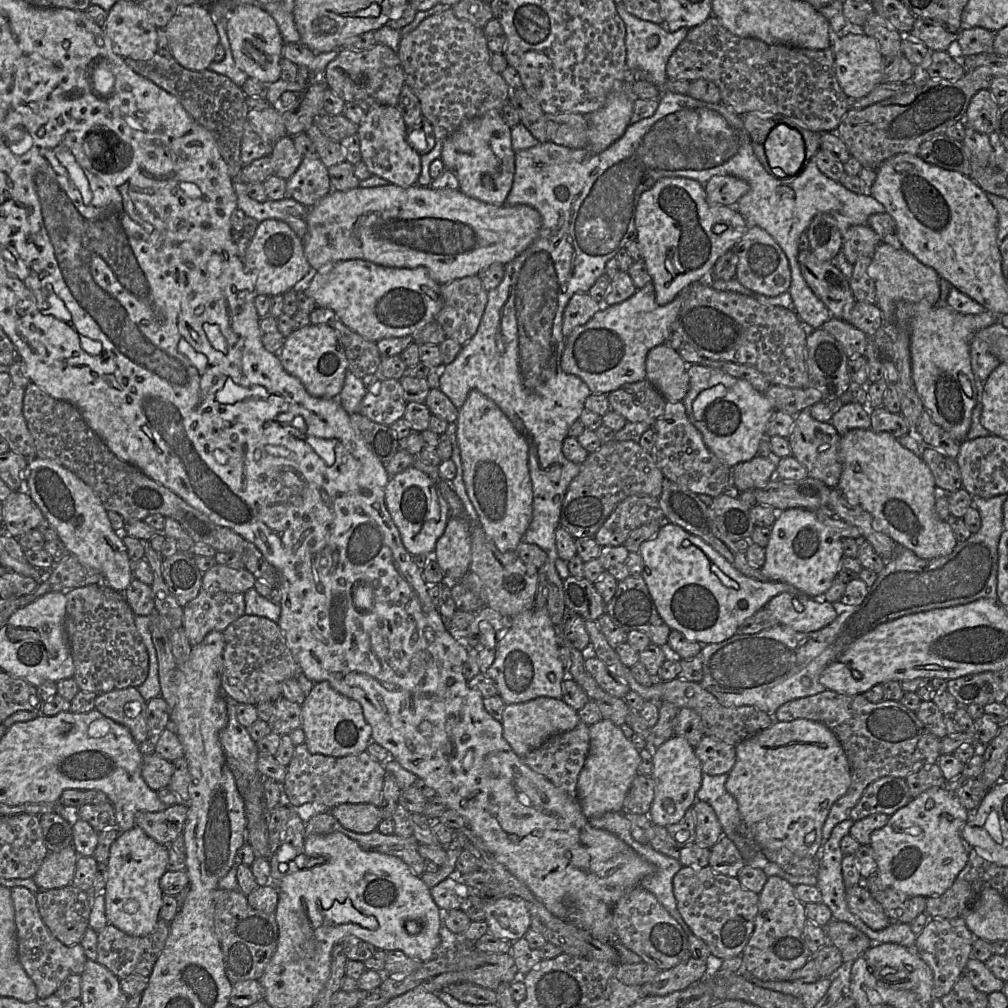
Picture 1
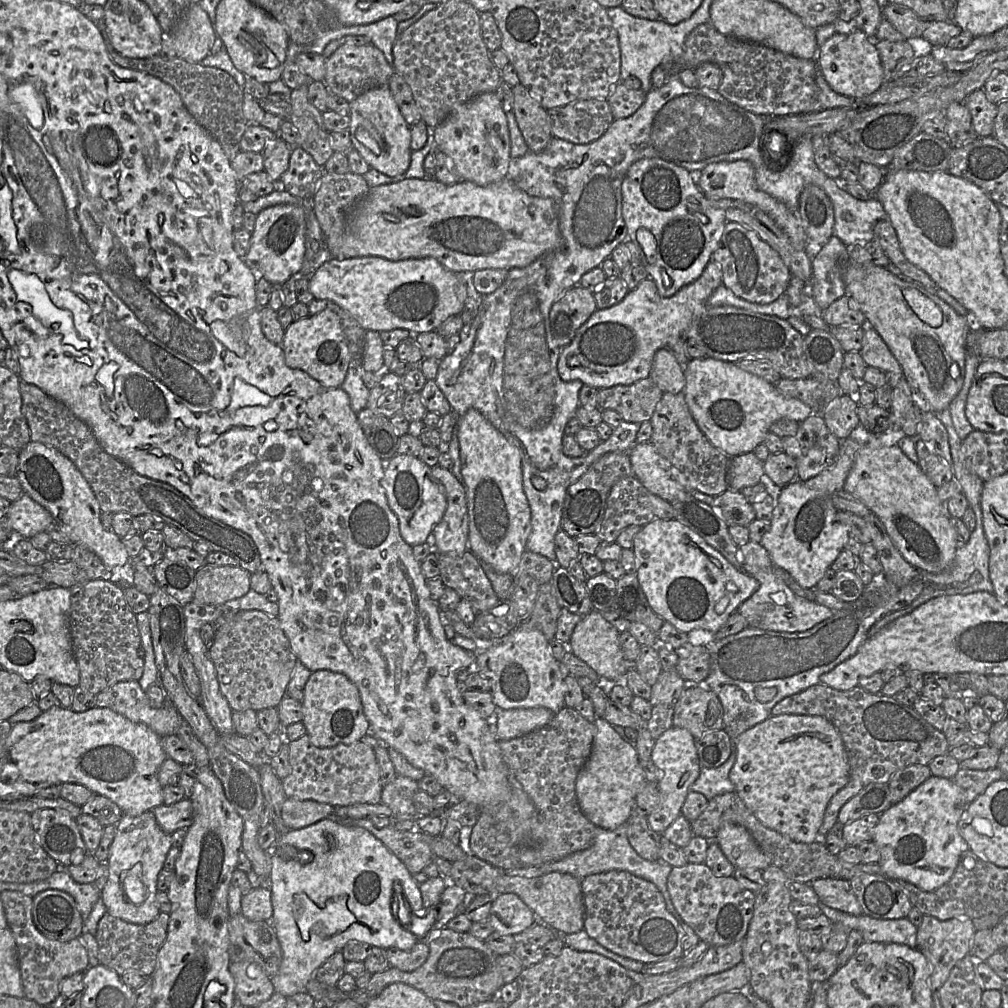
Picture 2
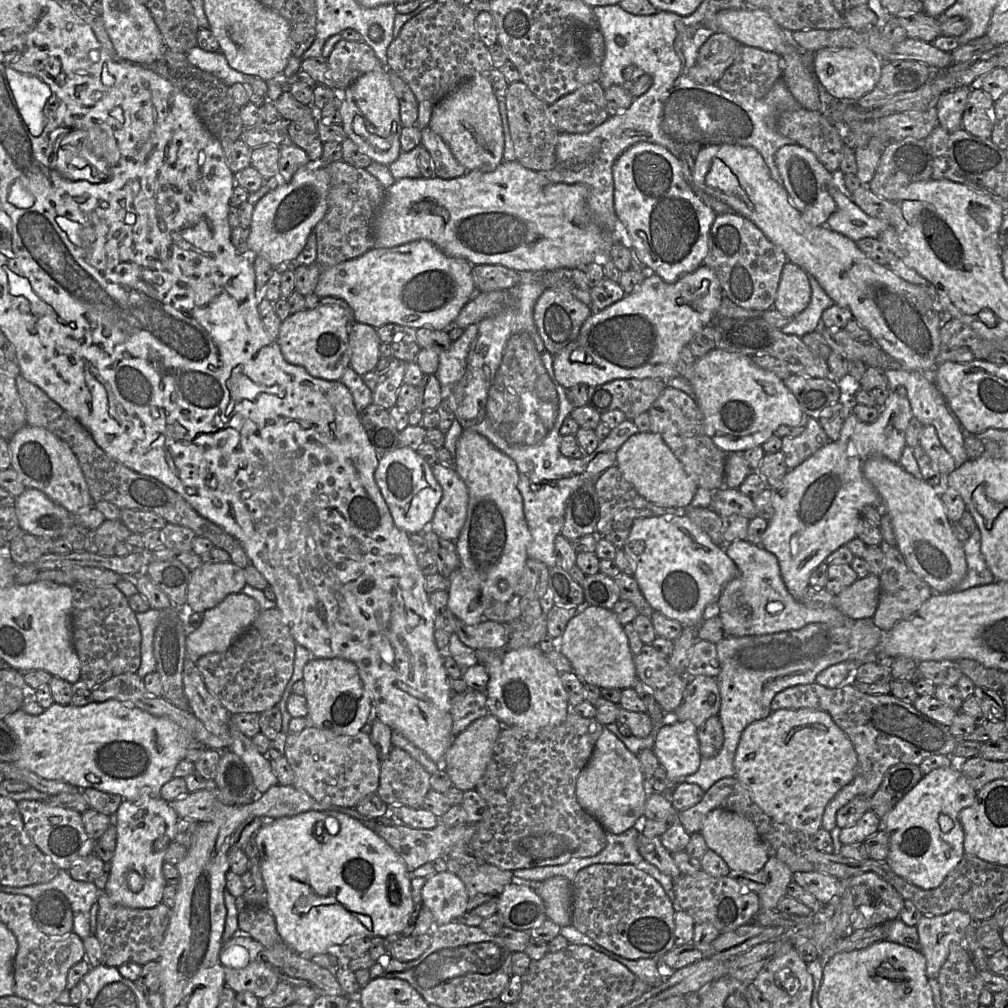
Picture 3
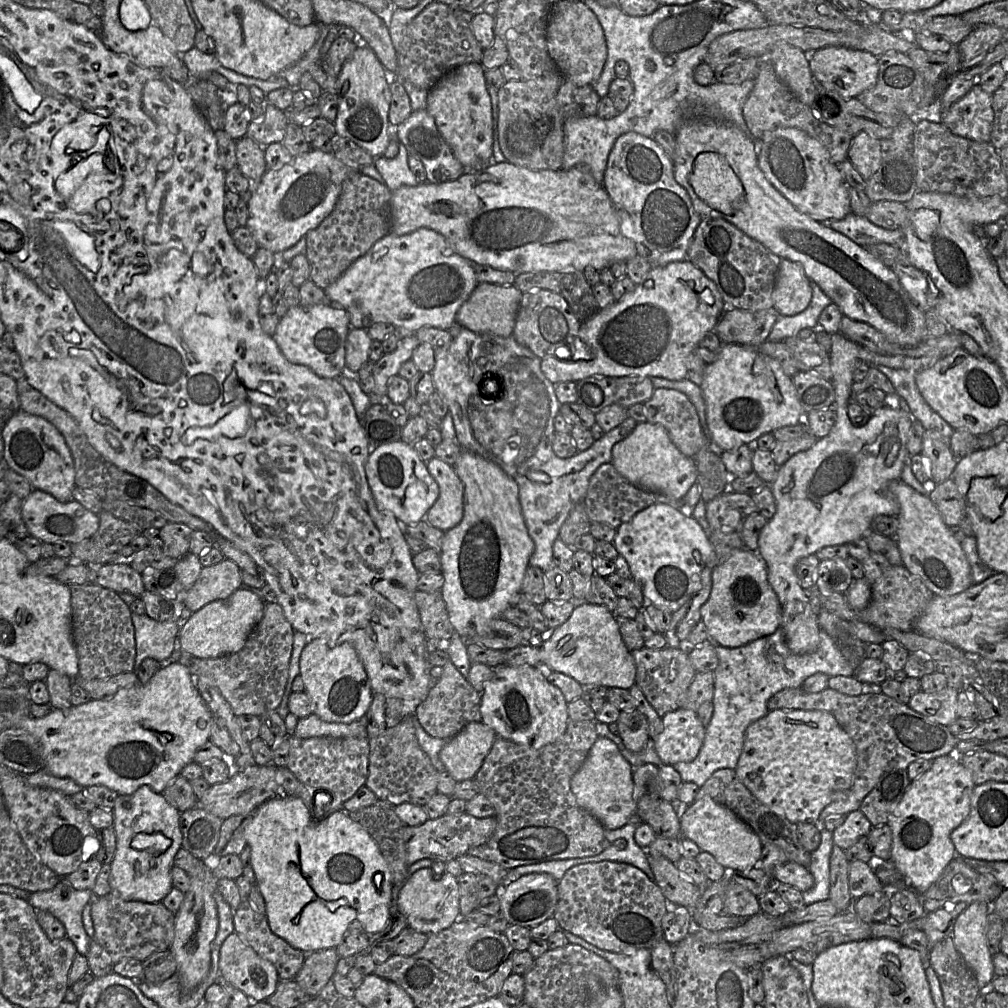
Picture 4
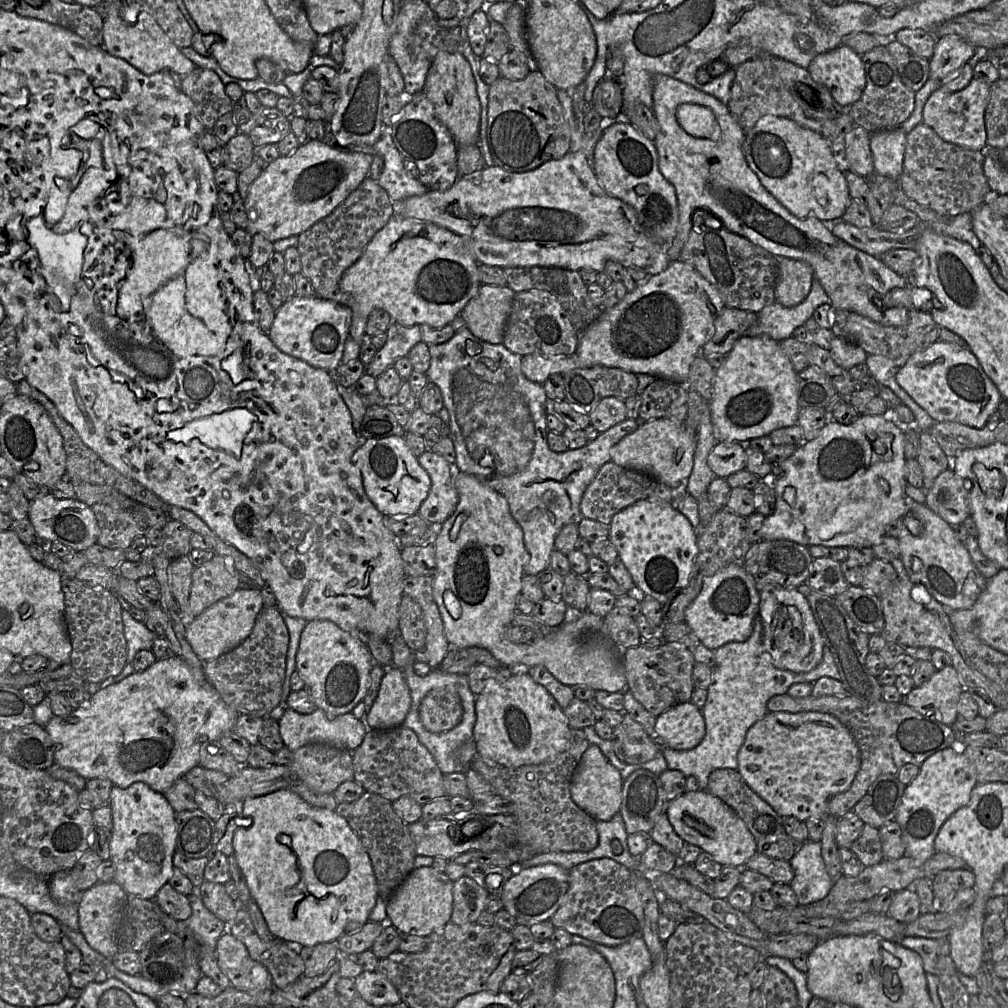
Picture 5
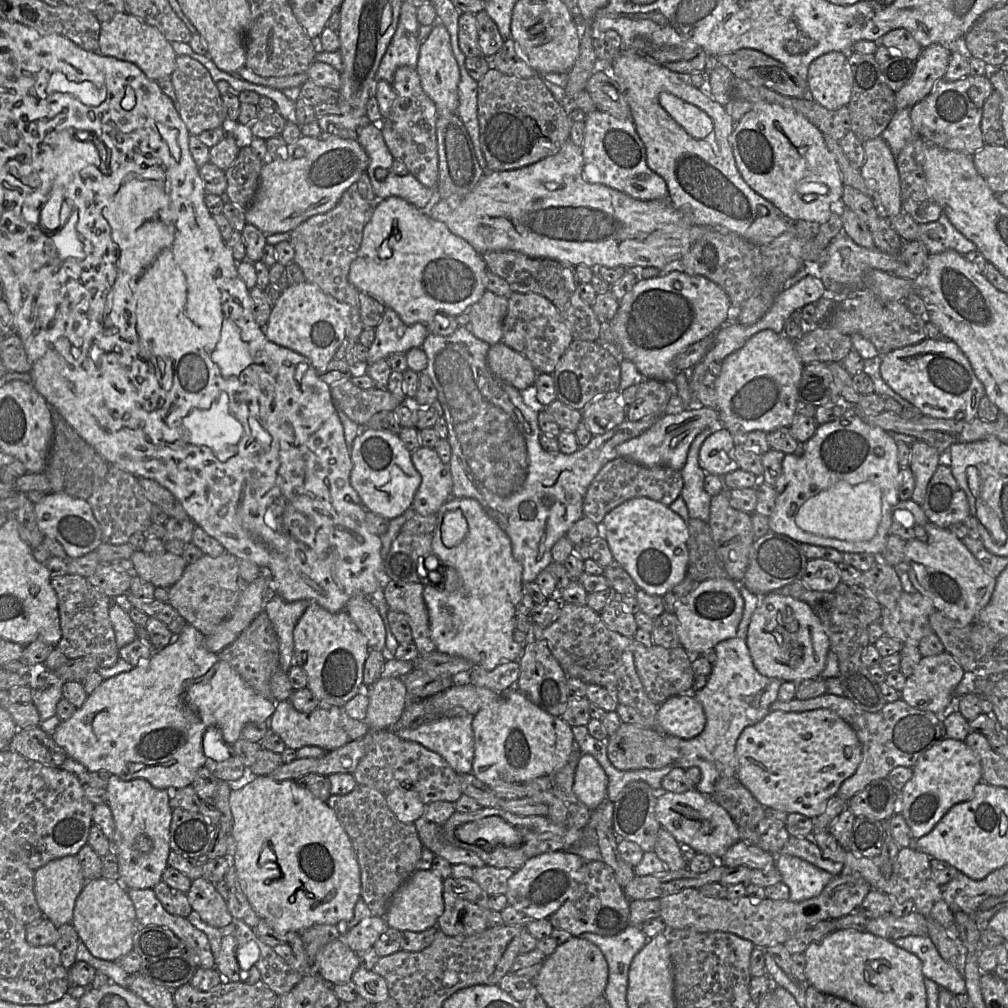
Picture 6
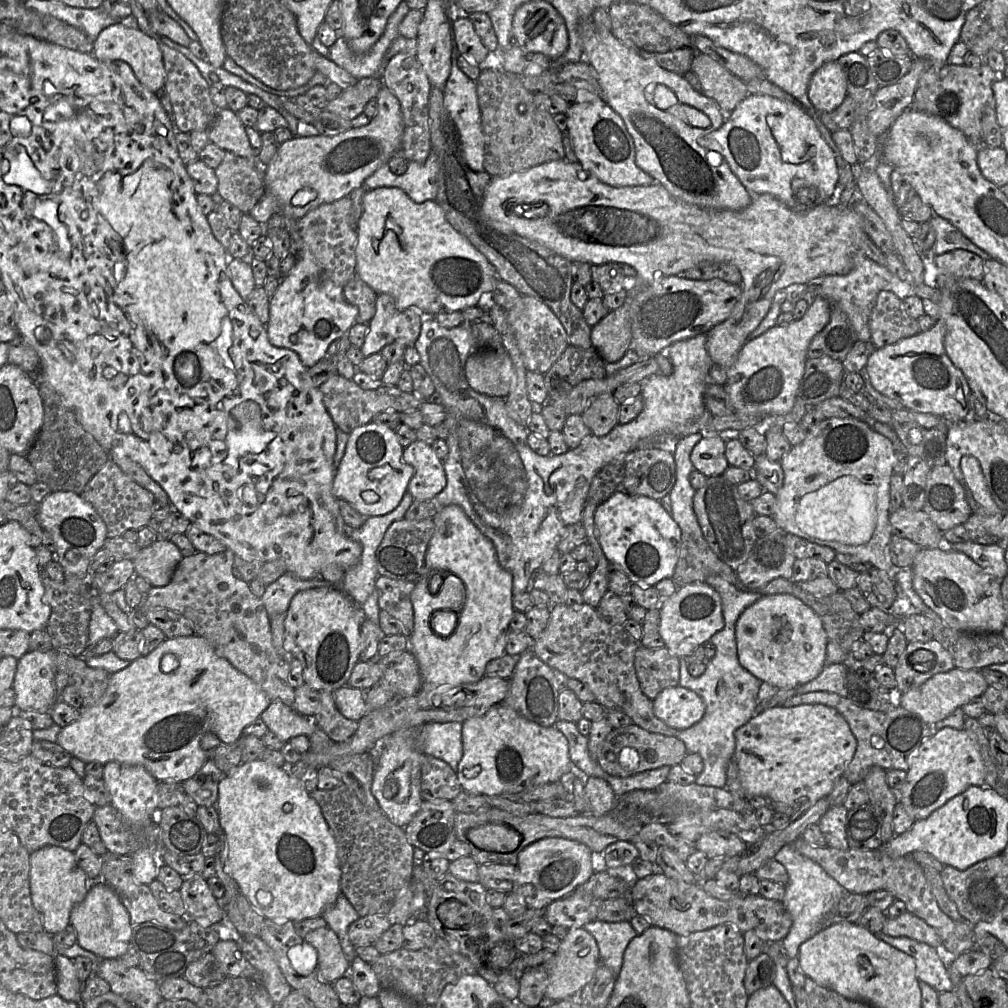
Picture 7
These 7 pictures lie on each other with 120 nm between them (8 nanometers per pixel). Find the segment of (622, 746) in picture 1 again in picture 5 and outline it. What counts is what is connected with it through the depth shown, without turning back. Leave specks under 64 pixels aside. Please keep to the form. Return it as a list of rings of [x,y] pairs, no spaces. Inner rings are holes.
[[[595,744],[583,753],[570,783],[570,794],[575,804],[599,821],[609,821],[619,813],[622,801],[622,787],[624,780]]]

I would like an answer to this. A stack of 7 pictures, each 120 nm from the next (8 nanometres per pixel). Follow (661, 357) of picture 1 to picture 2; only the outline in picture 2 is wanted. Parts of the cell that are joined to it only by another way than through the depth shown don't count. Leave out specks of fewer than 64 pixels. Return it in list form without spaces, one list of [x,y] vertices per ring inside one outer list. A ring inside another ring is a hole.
[[[661,348],[654,355],[650,377],[664,393],[677,394],[685,387],[684,367],[668,348]]]

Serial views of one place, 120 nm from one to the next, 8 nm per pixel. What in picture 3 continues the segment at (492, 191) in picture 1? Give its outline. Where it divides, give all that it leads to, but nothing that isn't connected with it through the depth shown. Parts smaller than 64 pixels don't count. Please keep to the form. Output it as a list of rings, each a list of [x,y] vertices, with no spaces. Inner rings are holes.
[[[480,74],[464,81],[435,104],[429,127],[443,139],[467,171],[493,172],[504,161],[504,131],[498,101],[486,75]]]

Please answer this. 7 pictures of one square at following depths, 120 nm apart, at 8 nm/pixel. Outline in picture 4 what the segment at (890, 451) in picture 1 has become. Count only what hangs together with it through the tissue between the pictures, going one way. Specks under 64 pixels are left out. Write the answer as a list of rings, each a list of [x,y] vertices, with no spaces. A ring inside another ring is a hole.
[[[901,479],[890,483],[890,490],[900,504],[894,538],[901,553],[902,565],[919,577],[934,595],[953,596],[970,588],[973,585],[971,566],[962,545],[953,536],[929,496],[921,495]]]

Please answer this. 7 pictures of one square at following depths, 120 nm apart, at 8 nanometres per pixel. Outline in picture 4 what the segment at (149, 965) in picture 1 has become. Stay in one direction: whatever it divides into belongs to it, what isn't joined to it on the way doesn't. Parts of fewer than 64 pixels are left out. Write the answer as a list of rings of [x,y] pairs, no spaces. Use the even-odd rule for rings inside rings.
[[[110,892],[92,901],[94,938],[109,954],[112,963],[124,958],[134,958],[141,962],[156,952],[168,950],[174,936],[175,914],[162,902],[146,903],[126,901]]]

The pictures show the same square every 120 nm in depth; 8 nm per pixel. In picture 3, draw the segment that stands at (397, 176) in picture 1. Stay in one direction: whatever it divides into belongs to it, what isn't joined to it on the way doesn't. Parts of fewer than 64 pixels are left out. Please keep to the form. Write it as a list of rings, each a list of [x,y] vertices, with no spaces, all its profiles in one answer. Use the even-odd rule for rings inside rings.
[[[378,66],[359,77],[352,85],[340,92],[342,96],[342,127],[358,147],[372,161],[389,166],[402,153],[400,136],[403,125],[400,106],[388,76],[388,69]]]

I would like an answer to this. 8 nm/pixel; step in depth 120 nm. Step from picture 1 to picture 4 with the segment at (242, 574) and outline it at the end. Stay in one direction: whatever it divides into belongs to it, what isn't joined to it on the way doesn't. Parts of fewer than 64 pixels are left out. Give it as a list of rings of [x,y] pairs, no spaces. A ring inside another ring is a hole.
[[[224,559],[203,567],[194,585],[183,592],[181,599],[185,608],[194,613],[213,601],[230,597],[242,585],[241,569],[235,562]]]

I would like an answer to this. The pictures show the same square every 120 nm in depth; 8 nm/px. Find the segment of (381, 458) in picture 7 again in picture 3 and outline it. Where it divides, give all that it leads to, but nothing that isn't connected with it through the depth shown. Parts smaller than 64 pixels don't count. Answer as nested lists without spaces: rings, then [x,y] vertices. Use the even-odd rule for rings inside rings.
[[[400,446],[380,457],[374,478],[399,529],[408,534],[421,534],[429,528],[442,498],[442,487],[434,477],[431,466],[417,451]]]

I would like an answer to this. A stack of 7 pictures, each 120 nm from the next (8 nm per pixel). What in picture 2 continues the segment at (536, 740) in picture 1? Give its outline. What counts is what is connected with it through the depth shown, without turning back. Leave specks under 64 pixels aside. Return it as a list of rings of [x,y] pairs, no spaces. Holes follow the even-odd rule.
[[[544,707],[497,709],[497,738],[510,740],[546,725],[555,713]]]

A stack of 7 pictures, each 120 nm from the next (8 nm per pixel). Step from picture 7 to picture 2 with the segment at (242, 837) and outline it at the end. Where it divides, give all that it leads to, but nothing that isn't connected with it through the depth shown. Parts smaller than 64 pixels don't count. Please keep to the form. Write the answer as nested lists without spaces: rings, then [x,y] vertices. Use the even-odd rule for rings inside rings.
[[[329,817],[324,818],[314,824],[300,829],[289,829],[284,834],[279,834],[275,843],[267,850],[271,860],[271,902],[273,907],[273,915],[271,922],[277,934],[281,951],[282,961],[278,973],[271,977],[271,982],[274,986],[275,992],[278,992],[285,997],[293,996],[297,993],[306,992],[306,986],[310,981],[312,974],[335,952],[341,951],[346,943],[350,941],[360,941],[370,944],[371,946],[389,949],[398,948],[400,950],[408,951],[420,941],[413,932],[406,928],[409,926],[412,915],[417,913],[424,913],[426,908],[423,906],[422,895],[419,885],[414,879],[413,875],[408,871],[406,866],[372,833],[363,827],[358,826],[345,826],[337,823]],[[291,846],[297,851],[301,852],[301,857],[298,858],[285,858],[281,854],[282,848]]]

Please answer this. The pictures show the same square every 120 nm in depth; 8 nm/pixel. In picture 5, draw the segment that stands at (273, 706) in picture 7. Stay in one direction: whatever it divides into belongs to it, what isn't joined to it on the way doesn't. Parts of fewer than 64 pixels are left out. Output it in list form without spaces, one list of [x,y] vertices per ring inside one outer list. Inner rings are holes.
[[[286,707],[282,717],[278,720],[278,724],[283,743],[292,752],[310,743],[324,743],[353,751],[361,744],[369,730],[366,723],[354,717],[351,712],[337,716],[326,714],[320,708],[315,709],[310,714],[301,714]]]

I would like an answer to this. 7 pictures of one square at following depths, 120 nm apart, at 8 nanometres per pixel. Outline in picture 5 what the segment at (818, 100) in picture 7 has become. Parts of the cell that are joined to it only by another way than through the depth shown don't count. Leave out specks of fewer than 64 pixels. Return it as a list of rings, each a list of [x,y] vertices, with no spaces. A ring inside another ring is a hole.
[[[844,45],[815,57],[807,70],[815,82],[829,89],[841,106],[856,102],[866,85],[861,55]]]

